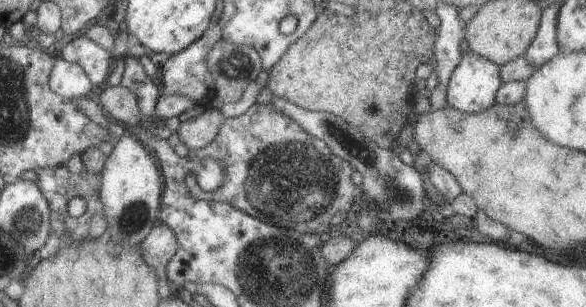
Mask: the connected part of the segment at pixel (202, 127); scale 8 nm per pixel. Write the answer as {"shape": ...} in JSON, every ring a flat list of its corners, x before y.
{"shape":[[207,108,205,114,182,122,178,129,181,141,190,150,205,148,220,135,227,119,221,109]]}

